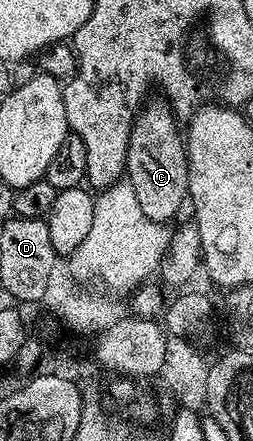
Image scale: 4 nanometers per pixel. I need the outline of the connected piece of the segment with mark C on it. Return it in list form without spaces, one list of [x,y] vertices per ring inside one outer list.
[[[161,100],[148,106],[138,110],[133,120],[124,173],[131,188],[135,188],[135,200],[139,200],[143,213],[151,220],[169,224],[189,197],[189,157],[185,154],[182,127],[177,127],[177,115]]]

